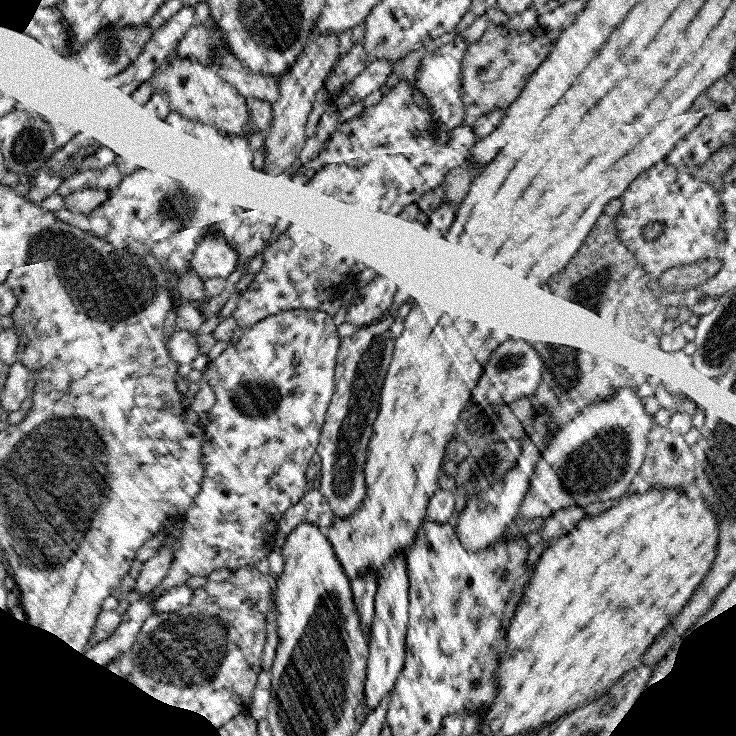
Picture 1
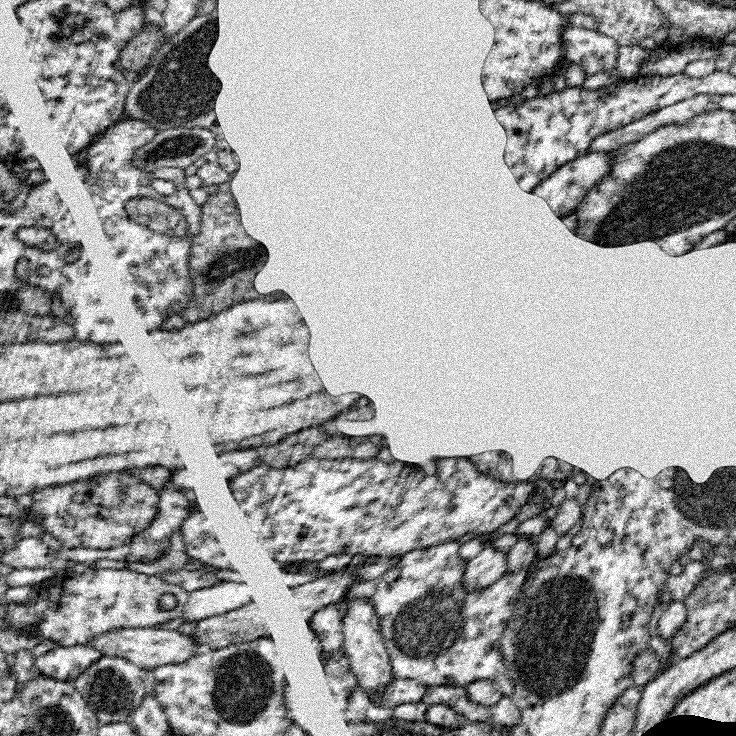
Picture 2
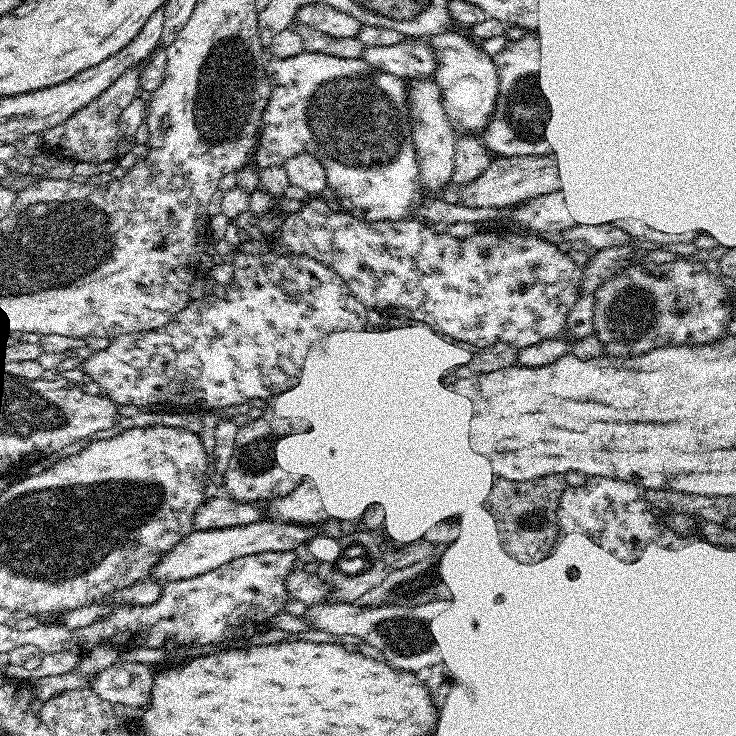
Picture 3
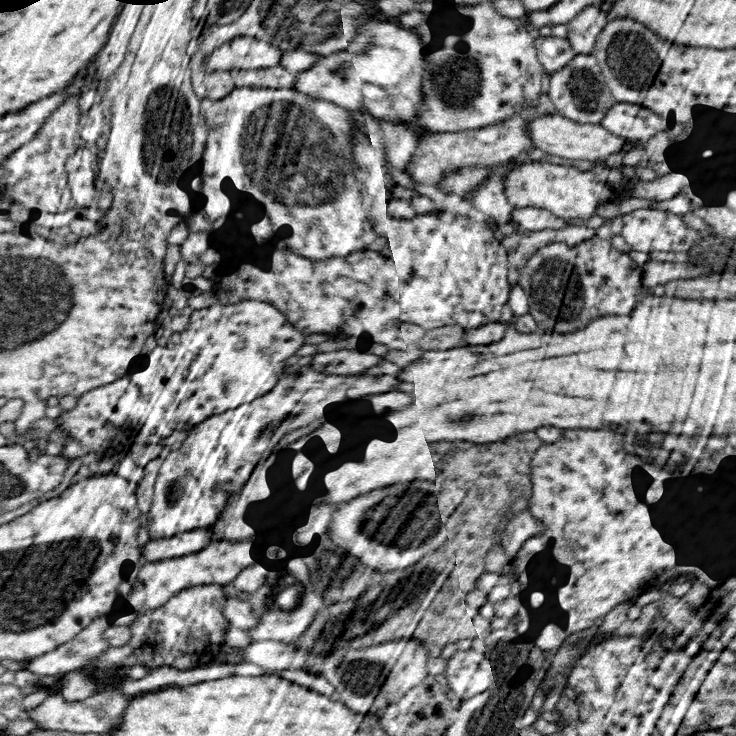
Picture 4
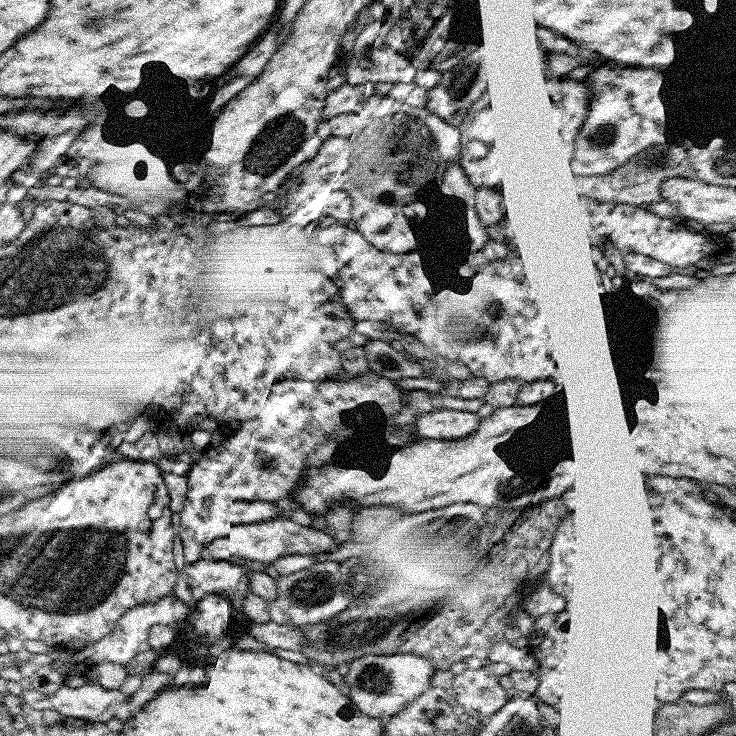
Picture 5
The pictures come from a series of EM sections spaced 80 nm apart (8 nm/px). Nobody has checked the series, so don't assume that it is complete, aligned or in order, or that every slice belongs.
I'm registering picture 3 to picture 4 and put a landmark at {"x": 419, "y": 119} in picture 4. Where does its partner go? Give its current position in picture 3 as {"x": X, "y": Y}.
{"x": 494, "y": 144}

